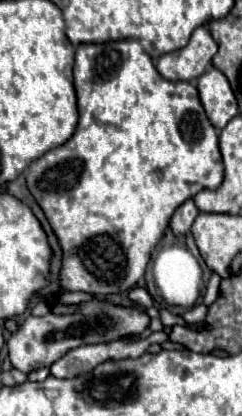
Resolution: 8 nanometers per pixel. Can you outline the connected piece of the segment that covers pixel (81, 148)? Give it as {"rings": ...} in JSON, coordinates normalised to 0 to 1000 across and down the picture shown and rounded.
{"rings":[[[483,96],[483,101],[434,101],[434,106],[335,106],[335,111],[318,111],[302,183],[310,183],[310,216],[318,216],[318,250],[326,250],[318,313],[260,351],[202,361],[194,370],[153,380],[112,404],[112,447],[120,447],[128,466],[145,471],[145,481],[161,486],[161,495],[178,500],[219,558],[244,567],[244,582],[252,582],[252,596],[260,596],[260,611],[269,611],[260,649],[252,649],[260,697],[343,697],[360,707],[434,712],[434,707],[459,707],[459,702],[533,697],[574,678],[574,668],[591,668],[599,644],[607,644],[616,620],[624,620],[624,601],[665,577],[665,563],[690,548],[698,524],[715,519],[715,510],[764,481],[798,476],[822,457],[897,452],[921,438],[930,404],[921,404],[921,380],[913,380],[913,365],[905,365],[905,322],[880,308],[880,298],[864,293],[864,284],[855,284],[855,274],[831,255],[822,221],[814,221],[806,202],[682,192],[649,173],[624,135],[591,120],[574,96]]]}

